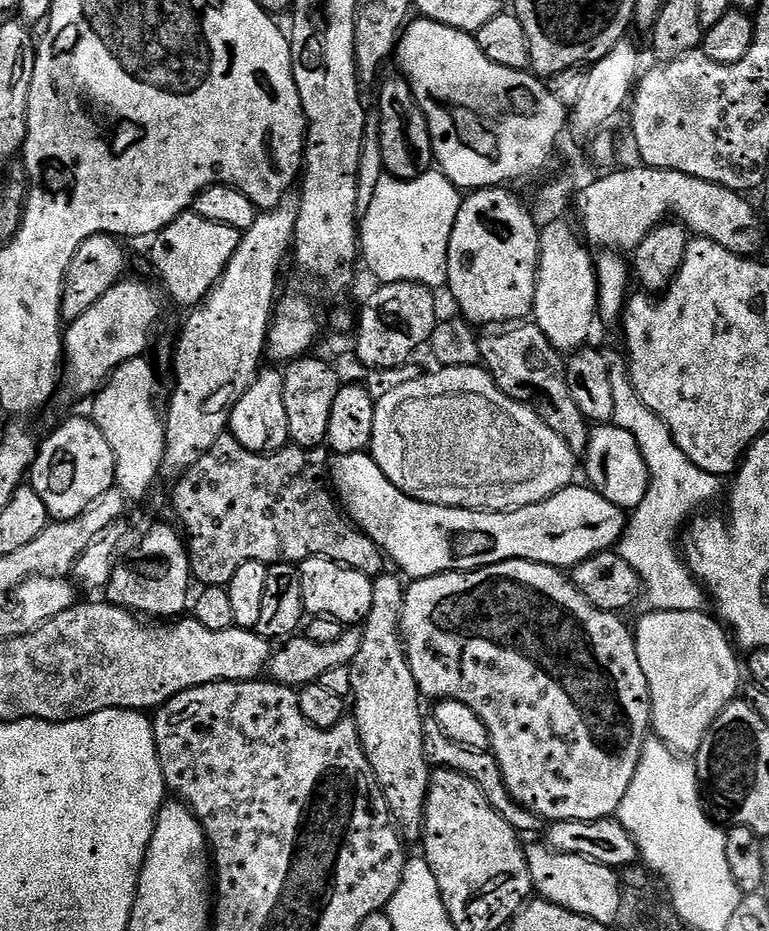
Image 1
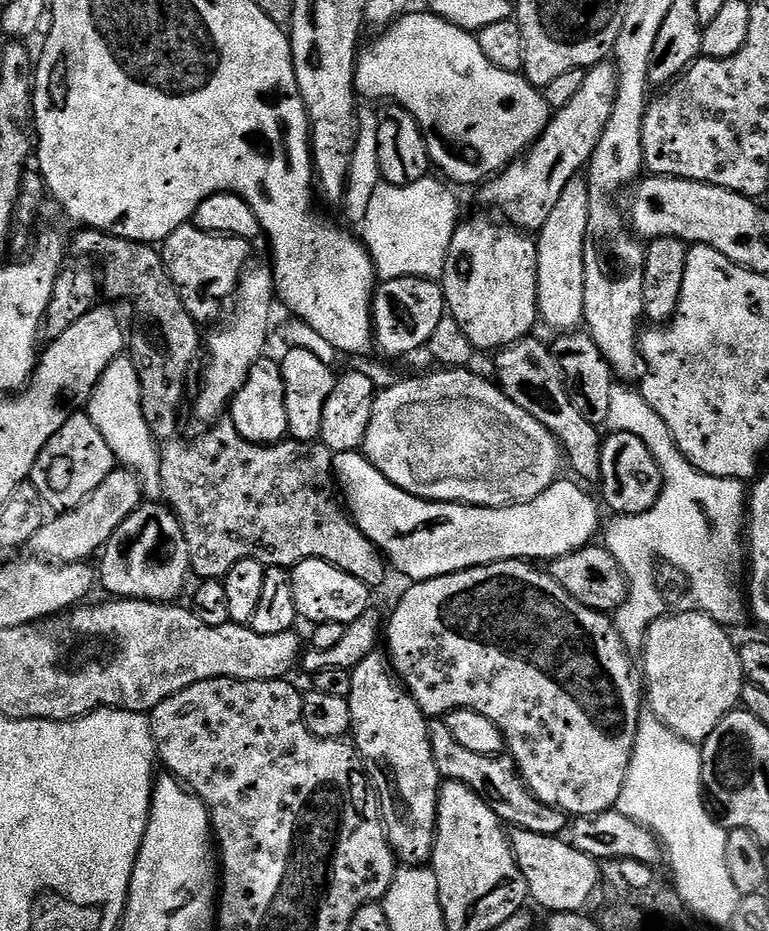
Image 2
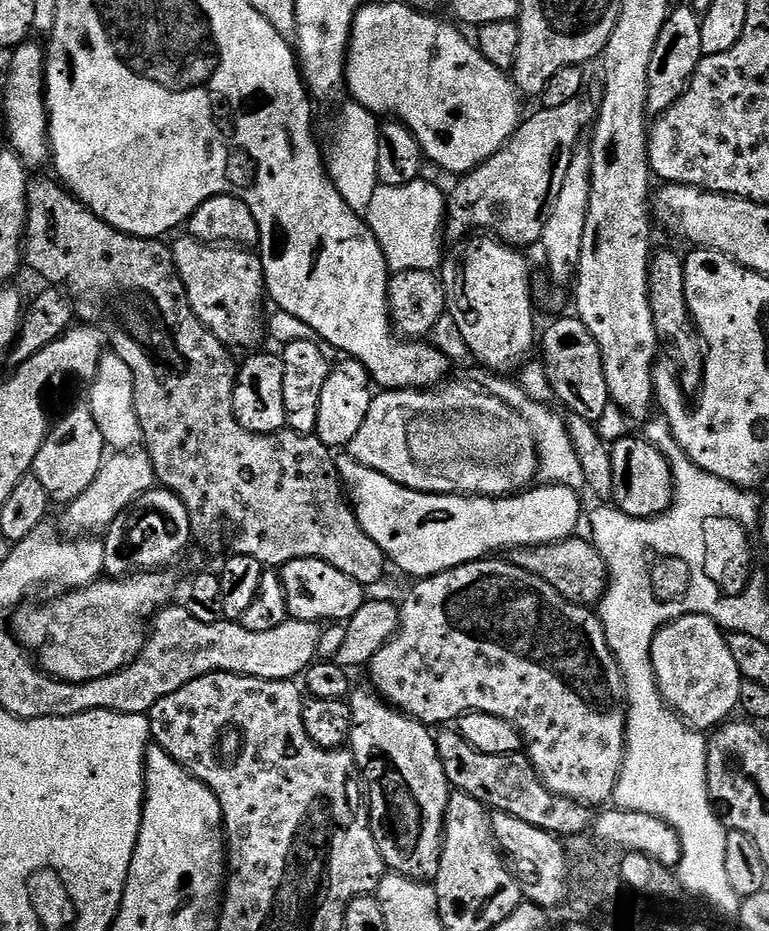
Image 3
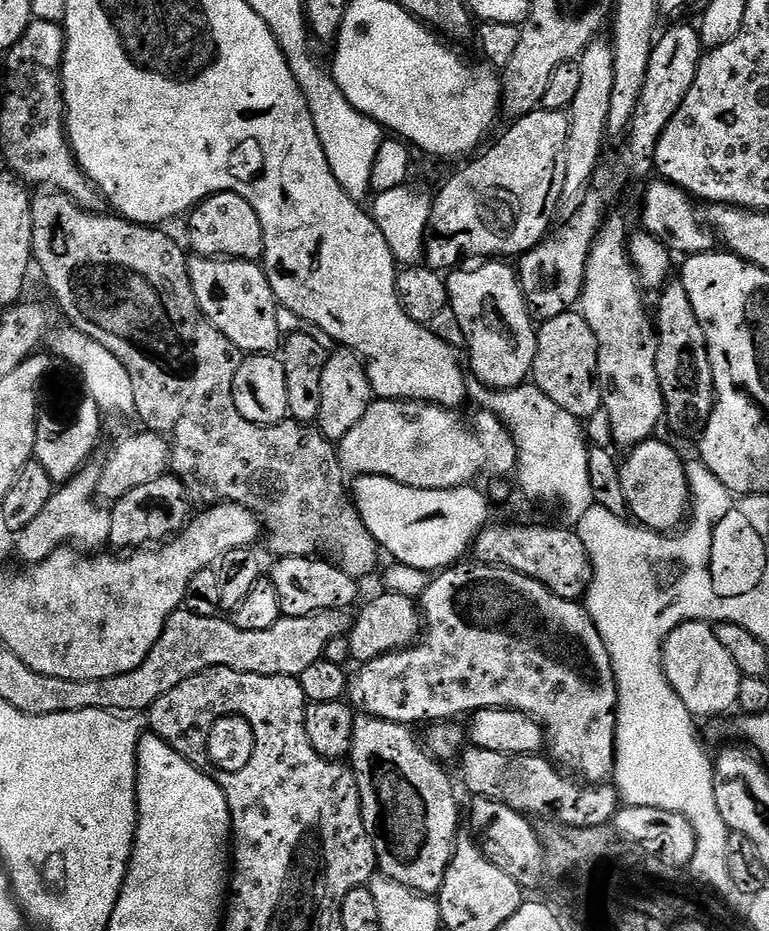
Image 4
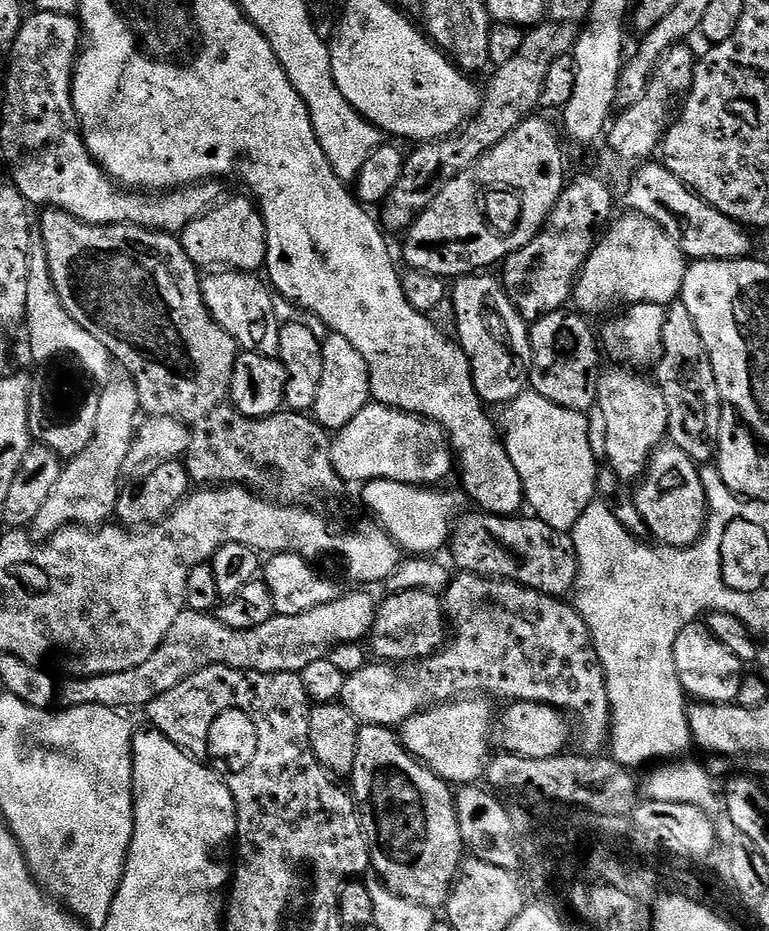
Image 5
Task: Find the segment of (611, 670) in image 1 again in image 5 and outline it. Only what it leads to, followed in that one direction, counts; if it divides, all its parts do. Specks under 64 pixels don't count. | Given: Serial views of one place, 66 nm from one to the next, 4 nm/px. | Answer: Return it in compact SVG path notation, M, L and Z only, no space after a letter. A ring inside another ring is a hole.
M460 572L451 577L448 587L444 589L442 593L442 607L450 625L451 636L440 651L415 662L400 662L397 664L392 662L369 662L365 664L362 670L358 670L358 674L350 674L344 678L339 703L344 704L346 710L350 710L350 714L354 714L357 722L362 726L369 724L370 726L395 729L397 726L404 724L414 714L423 712L426 708L432 708L435 704L446 704L450 700L471 698L477 694L483 694L489 698L501 696L504 702L525 700L526 702L548 704L551 708L559 708L561 712L567 714L573 721L576 719L580 723L580 729L577 732L575 729L574 736L575 739L576 736L580 739L579 751L581 753L600 754L605 751L606 745L610 740L610 729L612 727L612 707L610 706L610 698L606 694L606 674L602 670L602 662L598 658L598 650L594 650L594 642L592 641L590 630L571 603L555 596L547 596L541 592L523 588L521 584L515 584L512 580L493 580L491 576L476 576L472 572Z

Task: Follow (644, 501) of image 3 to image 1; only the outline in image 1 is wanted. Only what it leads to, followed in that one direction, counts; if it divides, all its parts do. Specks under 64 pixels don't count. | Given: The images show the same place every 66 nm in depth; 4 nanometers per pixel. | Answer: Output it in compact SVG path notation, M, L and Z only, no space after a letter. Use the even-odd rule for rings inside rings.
M615 422L601 424L589 431L588 448L582 457L582 472L588 475L590 487L602 494L606 502L625 510L635 510L642 498L646 498L646 490L650 486L650 474L638 442L634 442L632 435Z

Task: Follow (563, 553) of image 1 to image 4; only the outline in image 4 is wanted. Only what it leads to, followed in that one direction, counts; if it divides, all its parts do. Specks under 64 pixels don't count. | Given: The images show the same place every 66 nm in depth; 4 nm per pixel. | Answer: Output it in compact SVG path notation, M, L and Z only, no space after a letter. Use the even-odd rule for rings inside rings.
M358 476L351 481L350 495L360 512L362 522L366 522L366 530L376 539L385 553L392 555L397 564L414 566L414 570L422 570L429 574L439 573L452 567L461 559L464 551L471 549L476 543L476 535L487 528L493 519L489 497L484 496L476 486L463 488L447 488L446 490L422 490L402 486L389 476Z

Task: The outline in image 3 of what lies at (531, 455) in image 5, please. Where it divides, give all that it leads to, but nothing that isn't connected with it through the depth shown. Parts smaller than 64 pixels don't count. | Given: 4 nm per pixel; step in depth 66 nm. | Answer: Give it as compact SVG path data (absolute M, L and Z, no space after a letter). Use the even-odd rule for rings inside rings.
M471 366L464 376L463 381L472 387L478 387L481 391L490 394L491 397L500 401L519 414L527 425L531 428L536 442L536 451L539 454L540 470L539 477L550 484L566 485L567 488L580 490L584 488L585 479L583 477L582 466L579 465L578 456L573 452L573 444L568 436L567 423L552 412L552 408L547 404L534 402L532 398L525 394L515 381L502 377L497 373L491 373L487 368Z

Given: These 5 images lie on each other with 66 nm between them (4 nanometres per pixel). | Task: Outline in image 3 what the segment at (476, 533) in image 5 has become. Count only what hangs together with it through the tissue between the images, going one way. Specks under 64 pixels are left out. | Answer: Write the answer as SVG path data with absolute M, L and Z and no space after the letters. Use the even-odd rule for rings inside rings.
M569 538L553 544L535 544L529 548L513 548L510 552L510 562L546 582L546 586L554 586L562 598L574 602L578 606L591 609L599 605L600 599L608 588L608 567L593 546L591 539L576 540Z

